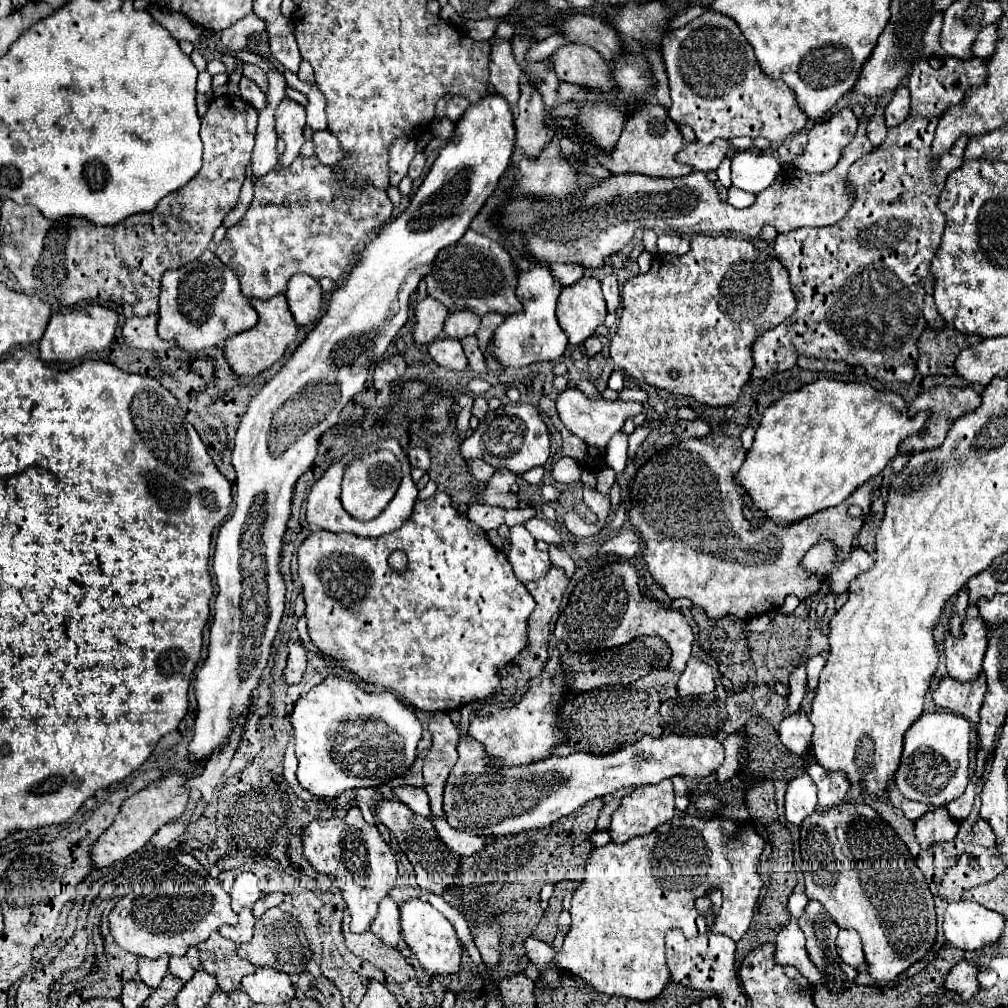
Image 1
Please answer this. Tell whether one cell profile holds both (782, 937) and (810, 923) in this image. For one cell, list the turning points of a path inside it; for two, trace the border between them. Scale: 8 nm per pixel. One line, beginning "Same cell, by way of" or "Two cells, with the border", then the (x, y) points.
Two cells, with the border (797, 918), (800, 929), (804, 932), (807, 939), (809, 958), (812, 960), (815, 968), (821, 972), (821, 976), (823, 976), (822, 984)

